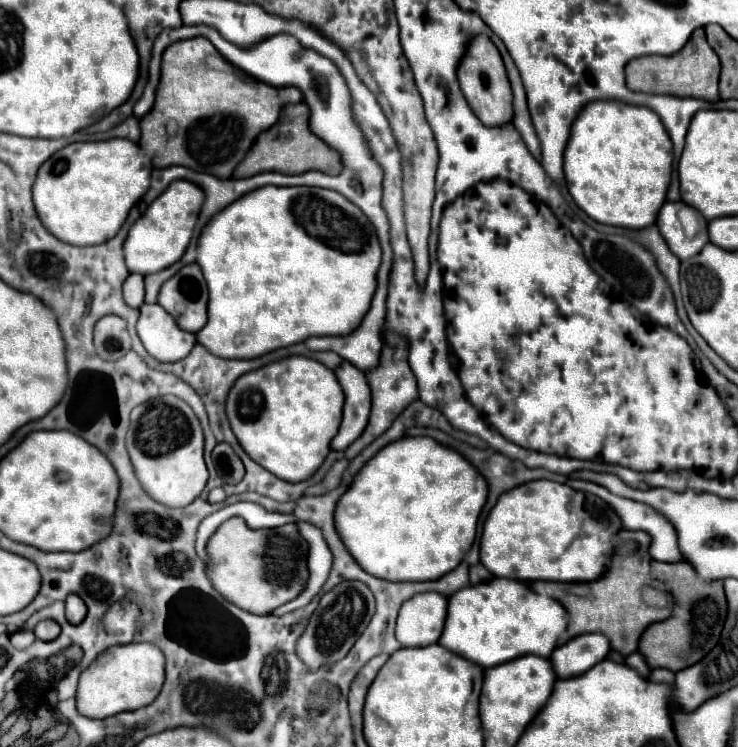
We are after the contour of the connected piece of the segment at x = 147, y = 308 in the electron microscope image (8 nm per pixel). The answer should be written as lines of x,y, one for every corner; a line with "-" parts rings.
143,304
139,310
137,334
151,356
161,362
177,362
191,352
197,342
195,334
181,330
159,304

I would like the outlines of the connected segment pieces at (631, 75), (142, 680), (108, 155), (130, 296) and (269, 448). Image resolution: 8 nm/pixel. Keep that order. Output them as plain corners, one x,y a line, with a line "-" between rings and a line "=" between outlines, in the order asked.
699,28
693,32
691,40
673,56
641,56
631,60
625,66
627,74
627,88
633,92
645,94
671,94
671,96
691,96
709,102
719,100
719,56
711,50
705,40
705,30
=
125,644
113,646
111,650
99,654
95,662
81,674
77,690
77,708
89,718
107,718
119,712
137,710
151,704
165,682
165,656
163,652
149,644
=
127,138
69,144
39,168
33,186
35,210
51,234
63,242
73,246
103,244
119,232
129,210
149,190
151,170
151,154
=
131,274
127,278
127,282
123,284
123,296
125,302
139,308
145,300
145,282
143,282
143,274
=
291,356
243,374
227,396
227,416
239,444
255,462
285,482
301,482
311,478
331,452
343,400
333,370
305,356

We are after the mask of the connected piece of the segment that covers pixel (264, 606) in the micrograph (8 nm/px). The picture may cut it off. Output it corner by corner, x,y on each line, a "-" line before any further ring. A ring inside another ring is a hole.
235,516
223,522
209,538
207,554
211,554
211,564
207,572
215,590
225,594
229,602
253,614
269,614
303,592
309,578
307,552
309,544
299,534
297,524
253,530
243,518

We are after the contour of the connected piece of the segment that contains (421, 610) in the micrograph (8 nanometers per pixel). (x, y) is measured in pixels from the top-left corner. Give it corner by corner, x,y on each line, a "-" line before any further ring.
439,592
415,594
407,600
397,618
395,636
403,646
435,644
447,618
447,596

